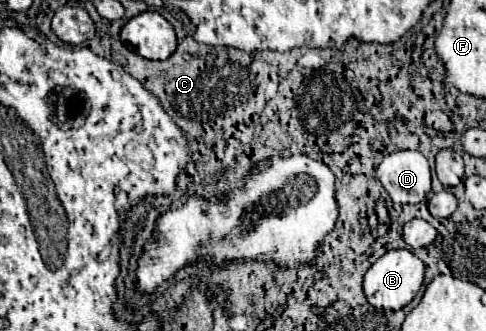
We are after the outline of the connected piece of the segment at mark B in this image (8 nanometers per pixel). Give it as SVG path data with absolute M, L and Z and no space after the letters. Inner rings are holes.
M390 250L380 256L364 274L366 300L380 310L400 310L412 302L424 280L424 264L410 250Z

